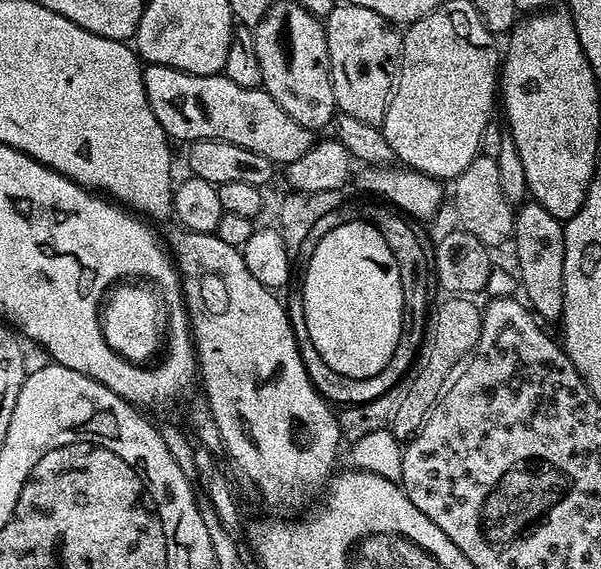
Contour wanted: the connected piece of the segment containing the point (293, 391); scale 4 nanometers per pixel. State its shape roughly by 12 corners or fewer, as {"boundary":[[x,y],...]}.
{"boundary":[[174,228],[203,397],[277,509],[343,446],[282,298],[216,233]]}

